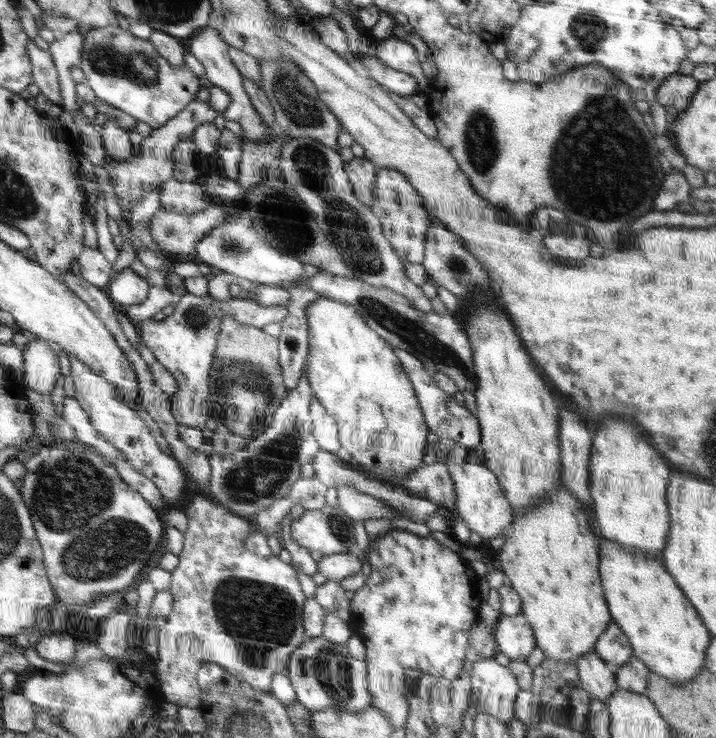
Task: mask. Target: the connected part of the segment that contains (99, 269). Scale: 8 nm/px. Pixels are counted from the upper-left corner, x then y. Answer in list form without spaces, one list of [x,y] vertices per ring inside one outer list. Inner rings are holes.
[[[85,246],[77,262],[80,264],[81,276],[90,284],[105,289],[111,281],[113,272],[111,263],[98,249]]]

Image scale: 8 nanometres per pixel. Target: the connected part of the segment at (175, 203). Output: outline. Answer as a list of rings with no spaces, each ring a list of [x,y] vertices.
[[[174,178],[161,184],[160,204],[167,211],[194,214],[207,207],[205,188],[198,182],[184,182]]]

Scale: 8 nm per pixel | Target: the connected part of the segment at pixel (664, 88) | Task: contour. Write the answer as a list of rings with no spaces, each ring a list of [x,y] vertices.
[[[679,72],[666,78],[657,90],[657,101],[662,106],[675,106],[676,110],[683,112],[691,103],[699,83],[692,75],[682,75]]]

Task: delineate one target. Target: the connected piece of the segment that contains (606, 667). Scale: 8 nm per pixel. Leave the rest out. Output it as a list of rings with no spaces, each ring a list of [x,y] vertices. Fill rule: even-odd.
[[[590,651],[575,661],[582,688],[589,692],[592,699],[597,698],[606,703],[609,696],[618,689],[614,666],[610,662],[604,662],[595,651]]]

